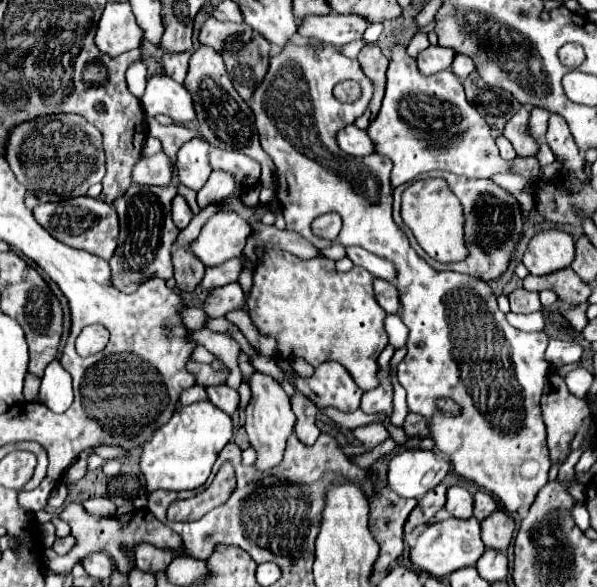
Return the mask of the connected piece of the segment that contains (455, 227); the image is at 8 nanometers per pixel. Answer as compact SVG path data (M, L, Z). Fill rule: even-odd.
M426 178L414 181L403 191L401 205L403 223L413 231L421 249L435 261L457 263L469 255L465 243L465 215L459 199L449 191L442 178Z

